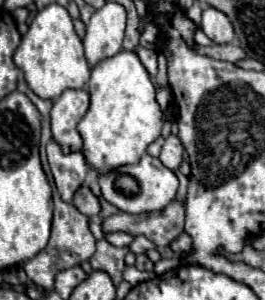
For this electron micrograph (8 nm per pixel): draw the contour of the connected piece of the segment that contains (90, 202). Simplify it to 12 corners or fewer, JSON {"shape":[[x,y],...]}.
{"shape":[[82,185],[72,199],[72,205],[96,217],[100,211],[98,197]]}

